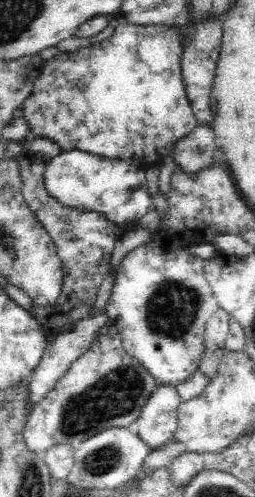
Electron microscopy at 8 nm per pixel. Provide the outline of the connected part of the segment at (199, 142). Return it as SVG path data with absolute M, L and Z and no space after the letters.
M197 125L190 135L171 147L176 167L182 167L188 175L193 175L211 165L219 154L214 138L211 126Z

